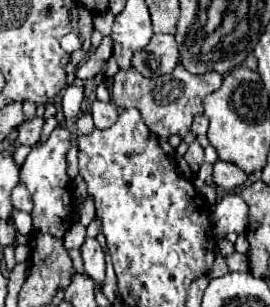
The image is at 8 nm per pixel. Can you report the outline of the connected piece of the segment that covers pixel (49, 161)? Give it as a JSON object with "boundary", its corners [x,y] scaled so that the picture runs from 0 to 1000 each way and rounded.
{"boundary":[[[211,410],[181,456],[167,469],[152,469],[144,482],[130,482],[85,528],[78,541],[78,593],[100,606],[100,619],[115,625],[122,638],[122,743],[137,756],[167,756],[167,762],[189,762],[189,769],[211,769],[211,775],[233,775],[241,756],[256,749],[263,736],[263,704],[270,704],[270,658],[263,658],[263,638],[256,638],[256,619],[248,619],[248,599],[256,599],[256,573],[248,573],[248,489],[263,482],[263,436]]]}

